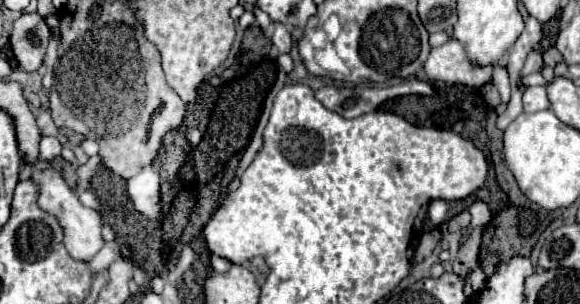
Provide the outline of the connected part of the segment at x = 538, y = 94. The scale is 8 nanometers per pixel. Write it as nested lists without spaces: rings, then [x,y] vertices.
[[[526,87],[522,93],[522,101],[524,101],[524,113],[534,113],[550,107],[544,87]]]

